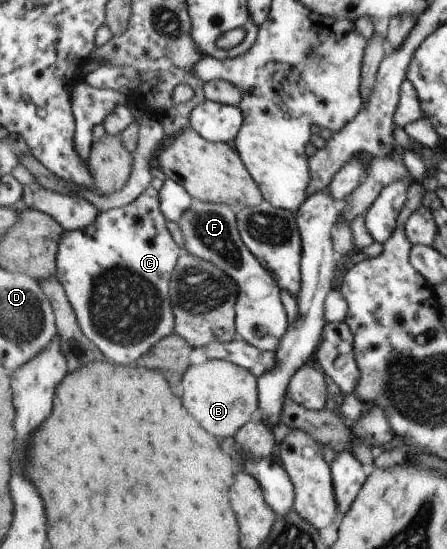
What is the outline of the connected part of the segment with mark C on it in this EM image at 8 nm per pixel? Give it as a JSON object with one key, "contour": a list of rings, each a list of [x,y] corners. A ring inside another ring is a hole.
{"contour":[[[149,185],[131,204],[99,211],[97,220],[85,230],[65,232],[58,250],[57,280],[63,285],[83,334],[109,360],[121,366],[140,360],[173,332],[169,276],[175,270],[181,249],[171,222],[163,216],[159,192]]]}

